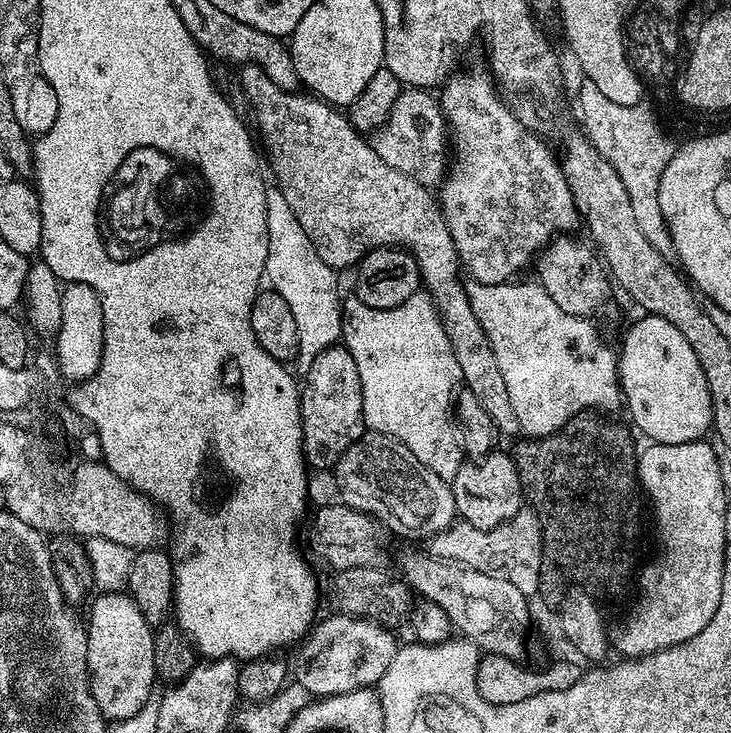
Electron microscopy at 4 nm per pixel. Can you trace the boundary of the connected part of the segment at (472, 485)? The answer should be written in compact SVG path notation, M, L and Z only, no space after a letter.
M503 450L491 452L475 462L461 463L458 474L450 483L457 517L465 524L478 526L478 530L489 532L502 526L510 518L514 518L514 514L520 512L526 500L525 490L520 485L516 461L509 453L507 456Z

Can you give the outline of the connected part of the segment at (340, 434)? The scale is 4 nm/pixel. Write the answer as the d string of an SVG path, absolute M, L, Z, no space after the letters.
M333 346L322 350L322 354L314 358L310 370L303 373L300 417L304 435L304 458L313 469L331 469L340 461L340 456L346 454L348 448L364 435L366 429L362 410L362 382L358 376L358 366L354 364L348 348Z

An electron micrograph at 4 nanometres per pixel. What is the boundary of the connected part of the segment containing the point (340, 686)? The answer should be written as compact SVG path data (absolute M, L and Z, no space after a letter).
M331 614L324 620L324 625L317 627L303 641L300 653L294 660L294 680L306 686L314 698L323 698L325 696L337 696L338 694L350 694L354 690L363 688L372 688L379 685L382 674L390 670L390 662L394 662L398 651L396 636L391 627L375 624L372 620L363 618L353 618L343 614Z

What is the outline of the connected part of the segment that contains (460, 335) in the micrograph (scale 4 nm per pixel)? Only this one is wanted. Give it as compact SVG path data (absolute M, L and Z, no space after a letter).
M245 64L239 69L239 72L240 84L244 87L244 92L248 95L249 102L252 103L252 112L256 115L257 126L260 127L260 136L264 139L265 149L263 148L263 151L266 153L266 156L266 151L268 151L268 156L272 159L272 172L276 175L275 183L282 190L286 202L290 202L290 210L294 210L294 218L298 218L298 223L302 225L302 230L306 230L306 238L310 238L310 242L314 242L314 250L318 250L318 258L322 258L322 262L326 262L326 266L330 266L334 270L341 270L340 268L350 267L349 269L351 269L353 266L359 265L360 261L364 258L364 254L371 252L374 248L385 246L402 248L405 252L412 255L420 267L420 278L423 287L426 289L428 295L432 297L432 302L436 306L436 312L439 314L442 326L448 335L448 348L450 349L450 353L452 352L453 358L456 359L457 366L460 367L460 376L464 379L463 387L467 391L472 392L482 402L482 408L490 414L490 418L494 418L494 422L501 433L519 433L521 426L518 422L518 414L514 414L514 406L510 403L510 390L506 390L506 378L502 378L502 366L498 366L498 358L494 354L492 344L486 338L486 334L482 330L482 326L470 306L470 298L468 297L465 281L460 281L460 272L462 276L460 255L454 246L454 238L450 234L450 226L446 222L444 212L440 208L440 201L434 195L433 189L422 186L422 182L414 182L414 178L410 178L410 174L402 174L402 170L394 170L394 166L390 166L382 158L378 158L378 154L372 148L371 143L361 133L357 132L351 119L345 113L344 116L340 113L343 111L337 110L333 105L311 94L305 94L303 91L279 88L257 64Z

